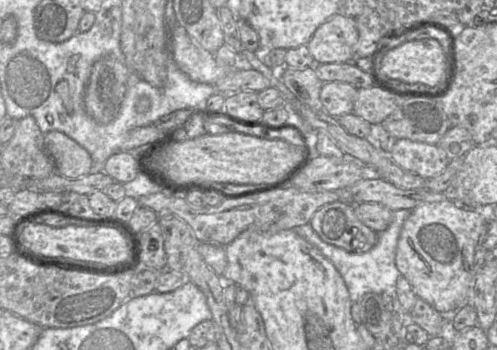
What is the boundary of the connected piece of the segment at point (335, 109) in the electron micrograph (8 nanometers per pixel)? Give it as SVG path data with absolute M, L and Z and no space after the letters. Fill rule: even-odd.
M325 82L320 91L323 110L332 117L353 113L357 89L344 82Z

